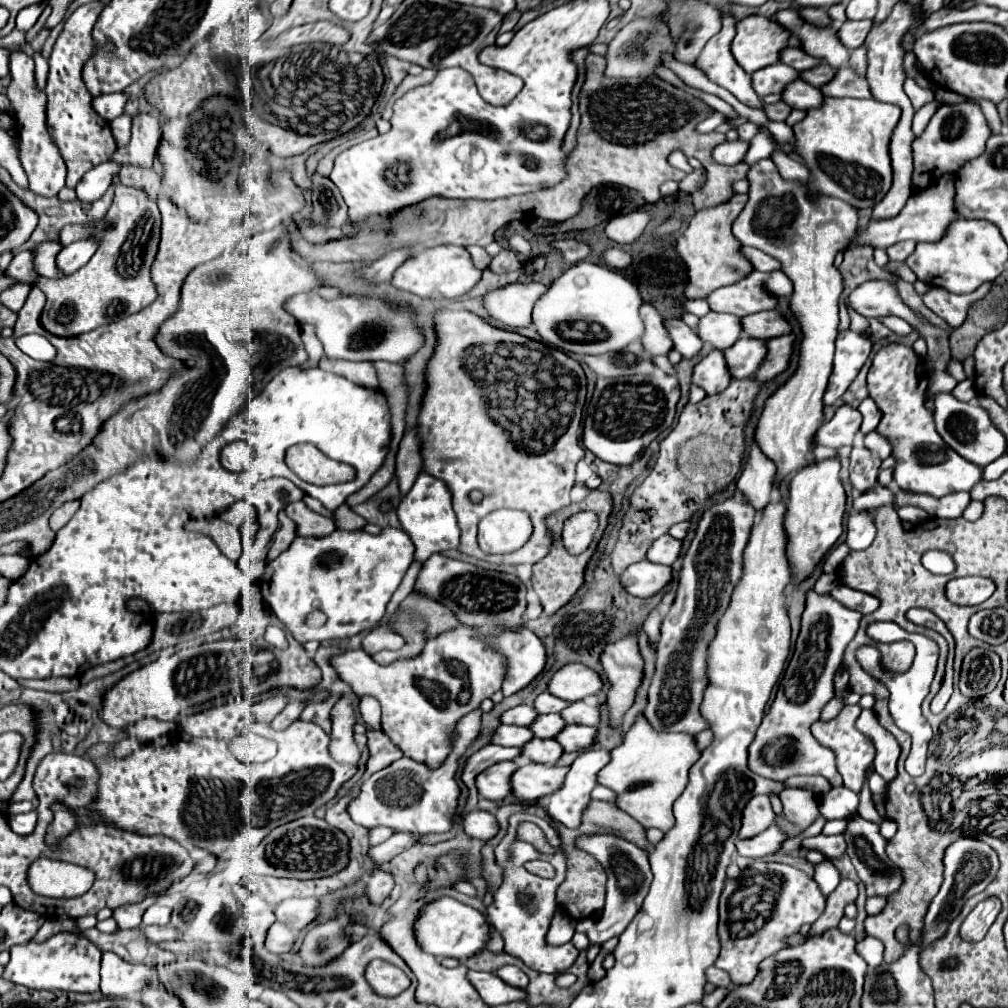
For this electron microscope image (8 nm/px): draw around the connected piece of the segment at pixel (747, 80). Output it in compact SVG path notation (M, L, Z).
M721 13L721 25L721 31L707 41L693 65L701 69L713 83L731 91L745 105L759 109L761 99L751 87L751 75L737 65L731 53L737 17L733 13Z

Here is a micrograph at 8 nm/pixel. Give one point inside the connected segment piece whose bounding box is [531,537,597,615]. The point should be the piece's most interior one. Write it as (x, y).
(556, 579)

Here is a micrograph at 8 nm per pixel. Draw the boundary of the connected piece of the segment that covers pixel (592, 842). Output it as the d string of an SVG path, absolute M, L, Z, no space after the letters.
M581 835L581 839L577 839L577 847L595 855L597 861L601 861L601 865L605 867L607 877L609 877L607 901L605 901L605 911L601 919L599 921L583 919L577 923L577 931L589 937L589 945L603 945L605 941L619 937L625 931L625 927L631 923L633 915L637 915L637 911L641 909L645 901L645 895L649 893L653 873L649 869L647 853L625 839L617 839L615 835Z

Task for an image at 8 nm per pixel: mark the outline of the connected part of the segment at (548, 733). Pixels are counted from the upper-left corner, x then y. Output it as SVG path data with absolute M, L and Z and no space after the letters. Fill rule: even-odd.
M557 713L555 715L539 715L537 723L531 725L531 731L535 733L535 737L549 737L551 739L551 737L557 737L565 725L567 723Z

